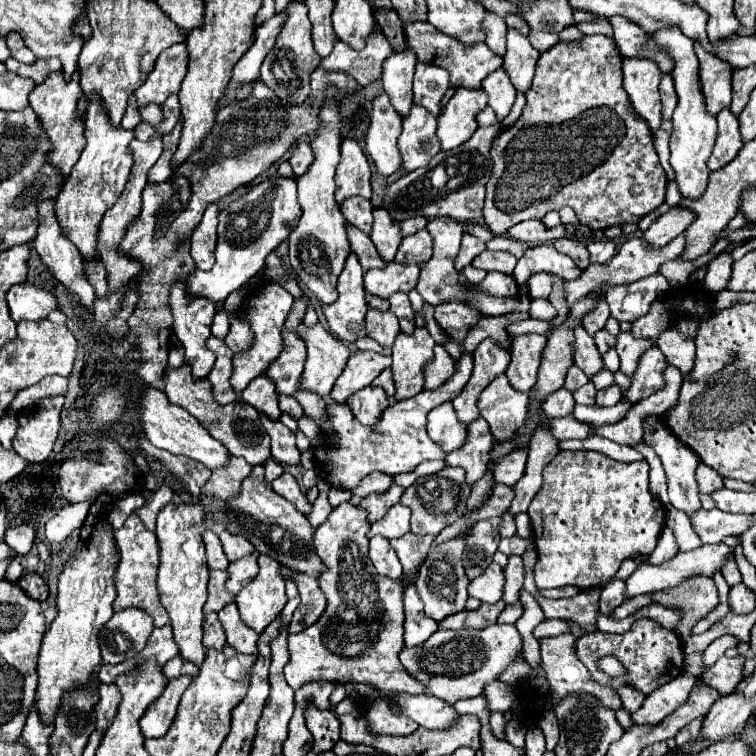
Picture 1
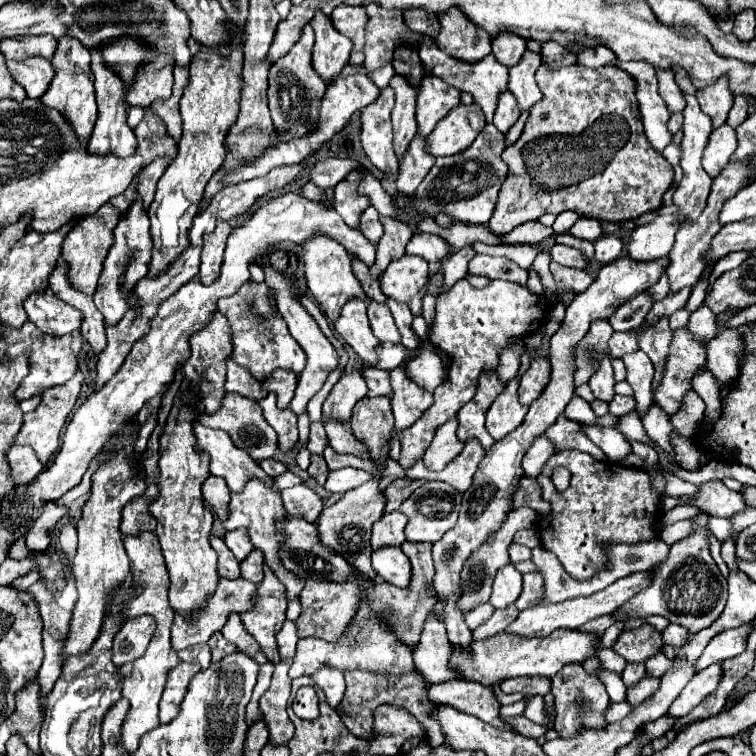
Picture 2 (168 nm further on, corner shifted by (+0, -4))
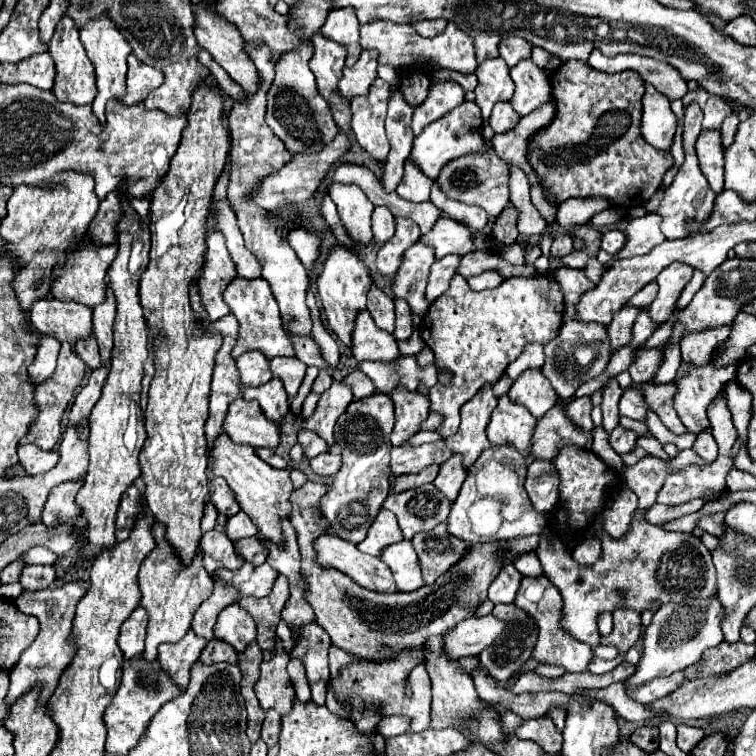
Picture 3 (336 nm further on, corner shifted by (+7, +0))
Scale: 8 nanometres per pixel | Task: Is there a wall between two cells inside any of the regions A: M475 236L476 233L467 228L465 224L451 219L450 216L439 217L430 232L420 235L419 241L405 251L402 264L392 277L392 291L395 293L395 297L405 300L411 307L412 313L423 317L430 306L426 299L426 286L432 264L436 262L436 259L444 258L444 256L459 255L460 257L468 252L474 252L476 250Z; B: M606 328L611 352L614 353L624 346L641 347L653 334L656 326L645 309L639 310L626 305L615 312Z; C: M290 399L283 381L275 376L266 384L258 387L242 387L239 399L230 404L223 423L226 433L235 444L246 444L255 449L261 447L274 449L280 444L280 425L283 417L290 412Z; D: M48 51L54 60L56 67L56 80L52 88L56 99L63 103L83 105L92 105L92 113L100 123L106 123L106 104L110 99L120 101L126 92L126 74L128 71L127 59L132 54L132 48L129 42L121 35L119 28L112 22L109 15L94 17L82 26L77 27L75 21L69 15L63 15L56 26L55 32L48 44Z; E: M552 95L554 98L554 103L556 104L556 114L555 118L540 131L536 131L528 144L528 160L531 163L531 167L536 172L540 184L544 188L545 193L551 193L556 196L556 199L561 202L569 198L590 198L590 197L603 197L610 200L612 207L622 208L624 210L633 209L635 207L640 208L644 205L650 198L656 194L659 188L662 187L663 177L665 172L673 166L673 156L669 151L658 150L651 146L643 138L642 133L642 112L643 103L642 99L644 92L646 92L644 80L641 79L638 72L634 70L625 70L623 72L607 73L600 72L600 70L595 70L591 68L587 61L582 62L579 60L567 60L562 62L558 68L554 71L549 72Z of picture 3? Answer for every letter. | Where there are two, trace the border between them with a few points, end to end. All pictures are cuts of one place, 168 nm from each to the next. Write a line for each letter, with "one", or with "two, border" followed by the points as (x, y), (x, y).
A: two, border (419, 241), (430, 245), (434, 250), (436, 258)
B: two, border (640, 310), (631, 326), (629, 345)
C: two, border (241, 394), (244, 399), (254, 399), (263, 414), (269, 420), (278, 424)
D: two, border (80, 29), (79, 39), (95, 74), (95, 94), (92, 104)
E: one

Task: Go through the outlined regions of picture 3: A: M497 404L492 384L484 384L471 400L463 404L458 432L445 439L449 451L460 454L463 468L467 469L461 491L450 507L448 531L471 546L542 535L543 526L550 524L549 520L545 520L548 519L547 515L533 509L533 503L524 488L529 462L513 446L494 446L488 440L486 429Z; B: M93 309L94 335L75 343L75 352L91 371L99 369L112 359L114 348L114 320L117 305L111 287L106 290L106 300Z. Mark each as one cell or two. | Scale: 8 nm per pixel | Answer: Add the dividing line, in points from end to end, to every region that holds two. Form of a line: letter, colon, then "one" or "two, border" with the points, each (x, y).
A: two, border (492, 446), (487, 447), (467, 469)
B: two, border (94, 335), (98, 350), (102, 364)

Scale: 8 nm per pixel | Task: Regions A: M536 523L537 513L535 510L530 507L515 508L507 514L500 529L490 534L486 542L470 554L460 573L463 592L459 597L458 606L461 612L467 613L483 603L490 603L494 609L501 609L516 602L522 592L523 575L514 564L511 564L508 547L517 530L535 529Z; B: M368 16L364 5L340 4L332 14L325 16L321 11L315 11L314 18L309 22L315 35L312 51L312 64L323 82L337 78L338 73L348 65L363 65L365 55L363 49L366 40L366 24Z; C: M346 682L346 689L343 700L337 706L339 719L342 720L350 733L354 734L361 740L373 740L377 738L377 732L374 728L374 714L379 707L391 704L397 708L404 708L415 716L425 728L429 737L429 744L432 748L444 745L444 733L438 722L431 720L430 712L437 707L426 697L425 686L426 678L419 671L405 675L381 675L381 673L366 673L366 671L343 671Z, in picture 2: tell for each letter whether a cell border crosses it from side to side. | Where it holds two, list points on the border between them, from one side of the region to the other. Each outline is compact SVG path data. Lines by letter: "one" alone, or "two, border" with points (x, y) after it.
A: two, border (510, 564), (502, 565), (495, 572), (488, 602)
B: two, border (330, 17), (329, 20), (332, 25), (345, 35), (352, 44), (348, 58), (349, 62)
C: one

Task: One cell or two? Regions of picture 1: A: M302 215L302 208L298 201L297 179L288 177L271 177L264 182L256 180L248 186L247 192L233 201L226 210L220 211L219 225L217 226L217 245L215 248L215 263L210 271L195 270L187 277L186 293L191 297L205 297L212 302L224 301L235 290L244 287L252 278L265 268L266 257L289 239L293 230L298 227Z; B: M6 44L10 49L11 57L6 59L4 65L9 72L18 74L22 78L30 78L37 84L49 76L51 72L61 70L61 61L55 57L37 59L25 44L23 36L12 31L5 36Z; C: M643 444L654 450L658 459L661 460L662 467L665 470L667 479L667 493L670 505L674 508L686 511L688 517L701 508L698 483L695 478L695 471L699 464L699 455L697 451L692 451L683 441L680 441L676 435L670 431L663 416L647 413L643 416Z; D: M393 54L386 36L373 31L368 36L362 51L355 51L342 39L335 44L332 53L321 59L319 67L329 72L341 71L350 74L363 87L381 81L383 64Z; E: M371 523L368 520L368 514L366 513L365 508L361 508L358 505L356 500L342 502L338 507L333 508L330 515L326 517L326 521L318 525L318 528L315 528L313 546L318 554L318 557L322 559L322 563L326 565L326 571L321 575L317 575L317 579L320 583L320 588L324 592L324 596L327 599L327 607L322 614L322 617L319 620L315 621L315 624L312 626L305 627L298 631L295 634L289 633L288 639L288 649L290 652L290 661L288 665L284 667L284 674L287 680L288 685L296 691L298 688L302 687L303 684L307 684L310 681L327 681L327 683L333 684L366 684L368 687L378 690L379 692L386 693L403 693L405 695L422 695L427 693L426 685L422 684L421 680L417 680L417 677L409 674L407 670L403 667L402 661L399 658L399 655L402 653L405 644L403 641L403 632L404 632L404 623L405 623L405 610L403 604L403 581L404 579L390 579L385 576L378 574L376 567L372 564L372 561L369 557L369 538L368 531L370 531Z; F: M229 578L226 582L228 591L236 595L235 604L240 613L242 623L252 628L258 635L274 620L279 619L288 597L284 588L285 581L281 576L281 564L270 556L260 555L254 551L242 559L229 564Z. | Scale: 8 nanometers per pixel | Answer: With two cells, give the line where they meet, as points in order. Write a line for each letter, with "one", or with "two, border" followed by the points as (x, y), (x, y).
A: one
B: two, border (10, 57), (14, 57), (24, 63), (33, 63), (36, 58)
C: one
D: one
E: one
F: two, border (261, 555), (257, 559), (258, 571), (256, 575), (236, 595)

